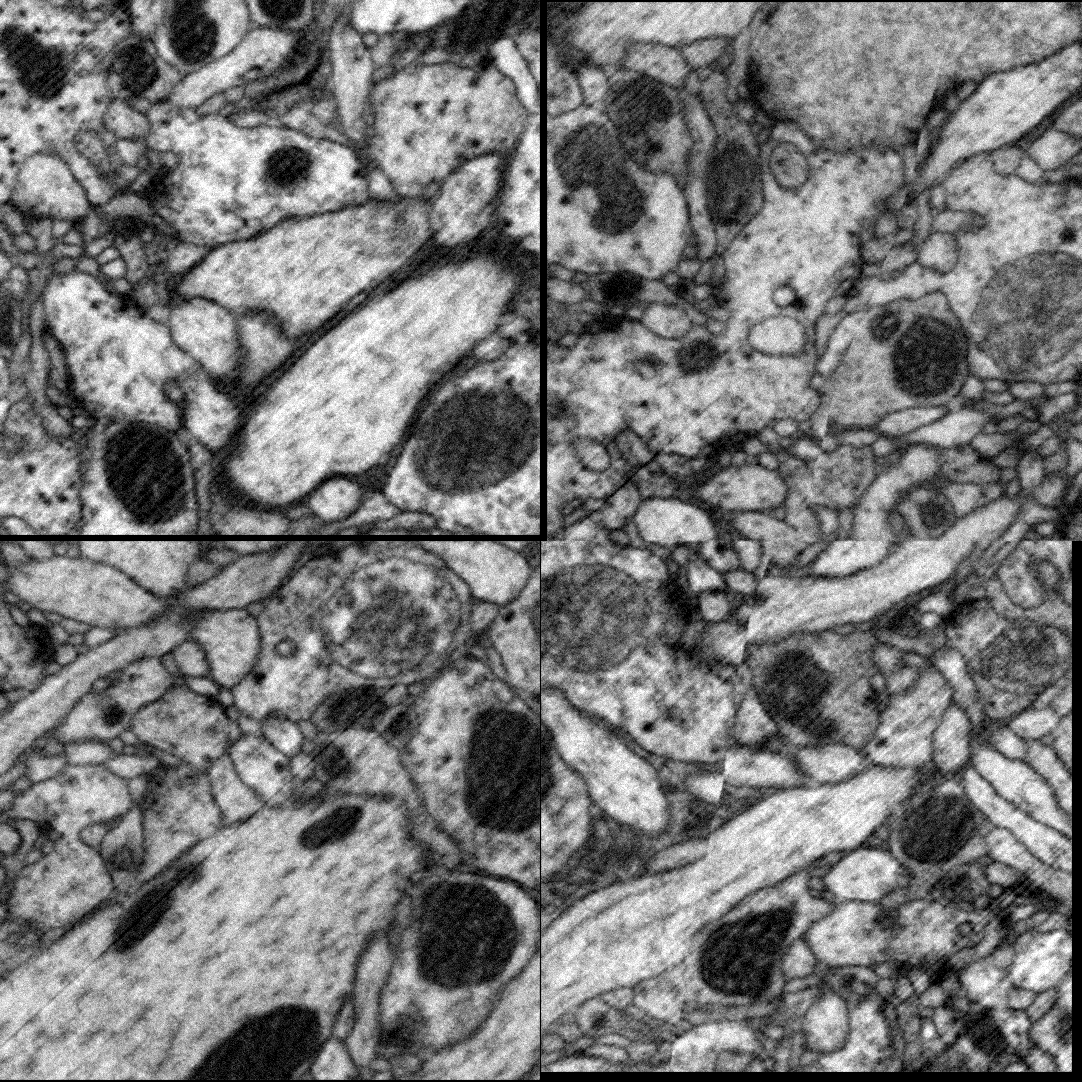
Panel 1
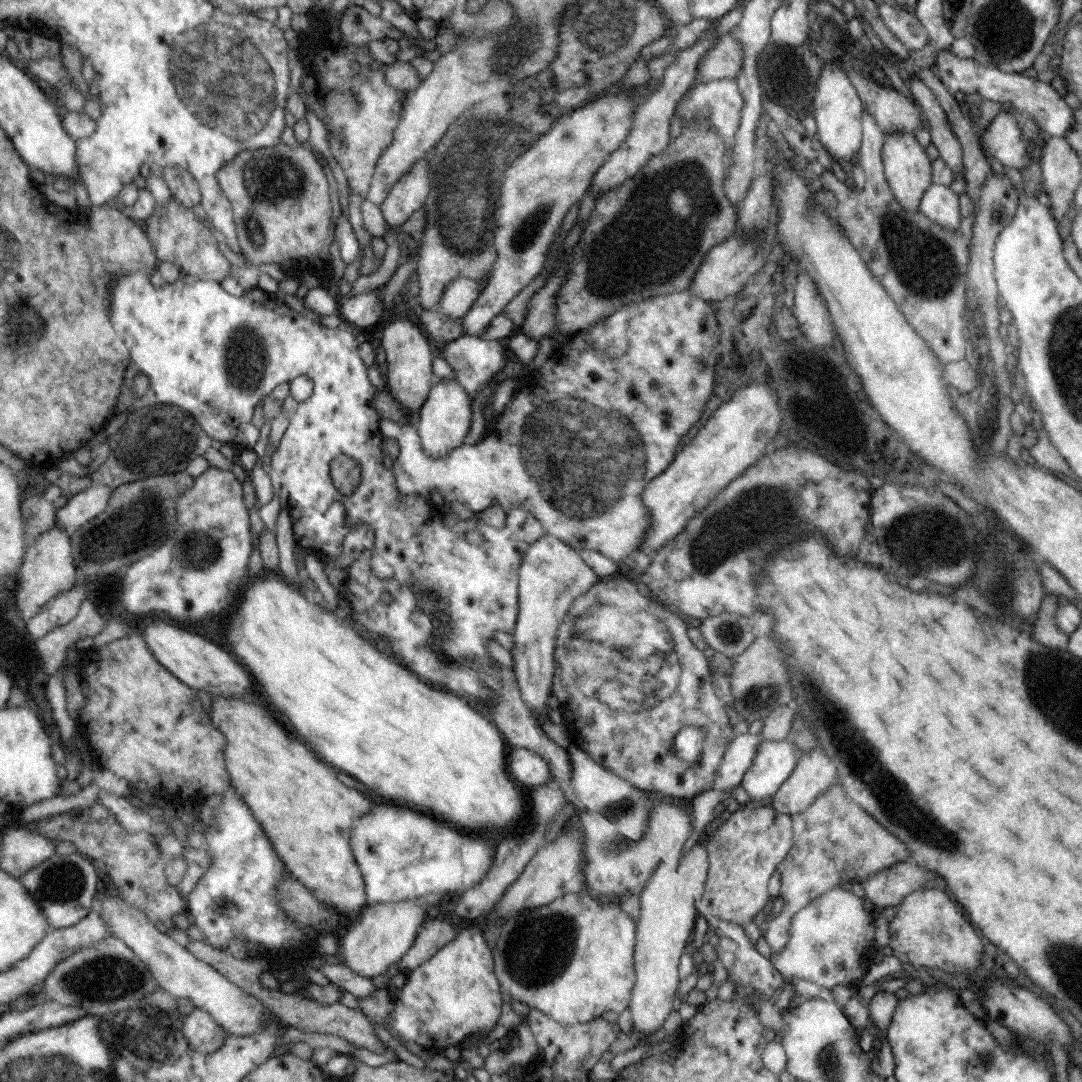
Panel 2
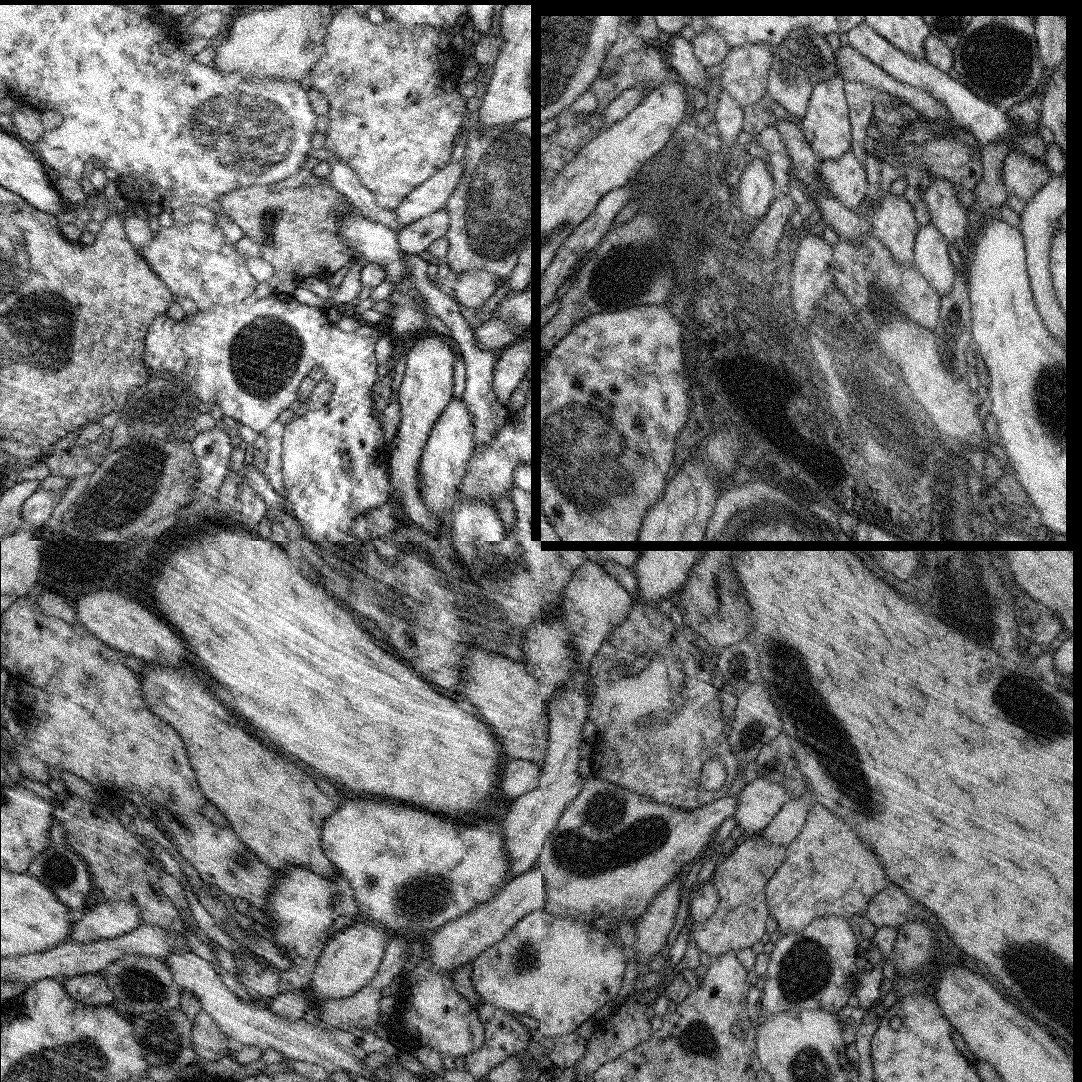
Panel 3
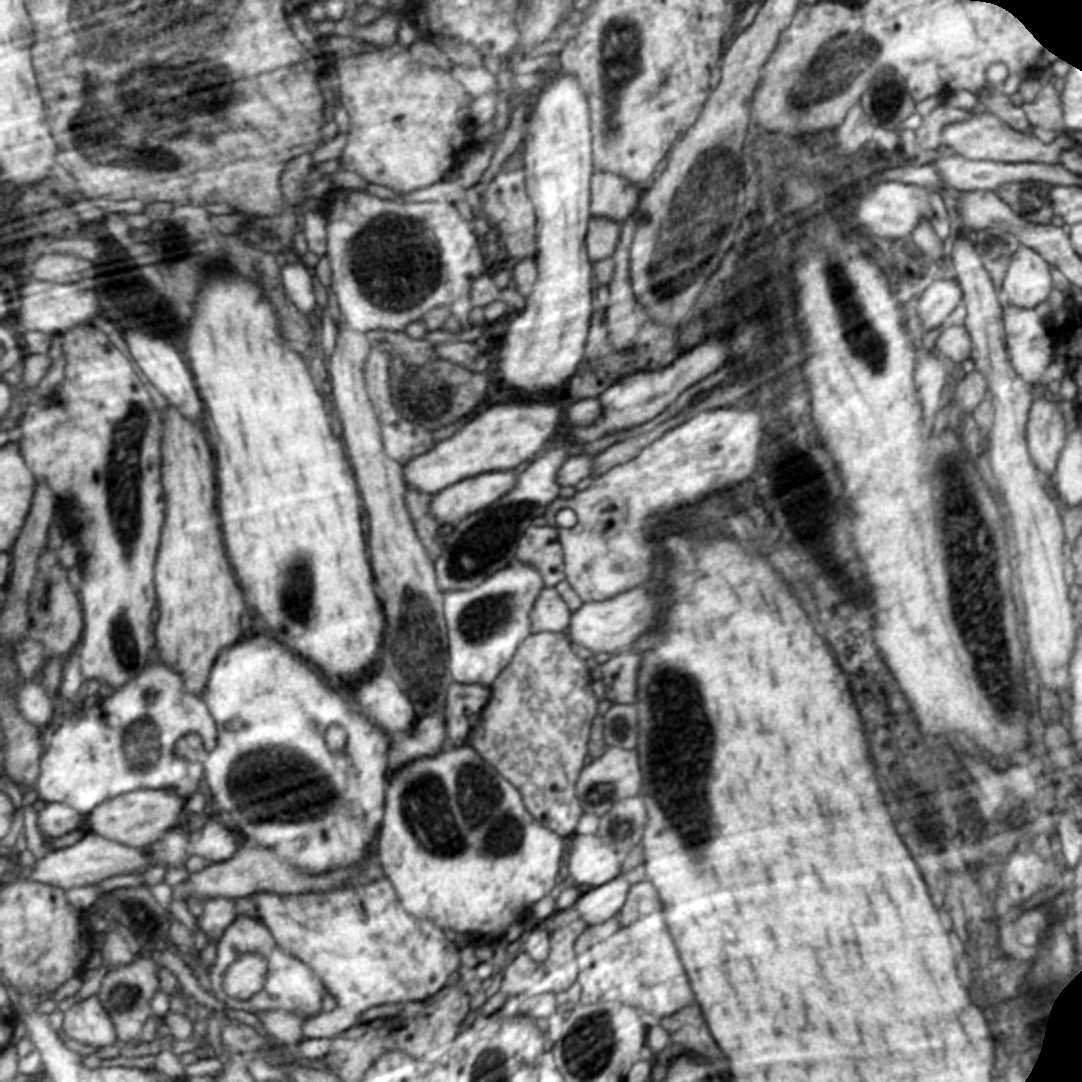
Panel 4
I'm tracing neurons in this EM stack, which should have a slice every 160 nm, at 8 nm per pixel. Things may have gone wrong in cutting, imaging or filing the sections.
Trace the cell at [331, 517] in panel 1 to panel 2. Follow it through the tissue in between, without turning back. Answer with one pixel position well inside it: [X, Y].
[527, 768]

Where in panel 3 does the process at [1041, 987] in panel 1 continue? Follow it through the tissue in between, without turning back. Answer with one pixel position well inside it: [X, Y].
[907, 30]

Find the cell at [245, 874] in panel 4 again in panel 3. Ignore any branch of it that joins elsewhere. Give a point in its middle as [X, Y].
[461, 942]

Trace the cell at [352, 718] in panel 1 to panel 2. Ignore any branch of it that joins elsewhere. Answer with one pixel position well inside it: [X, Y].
[720, 666]

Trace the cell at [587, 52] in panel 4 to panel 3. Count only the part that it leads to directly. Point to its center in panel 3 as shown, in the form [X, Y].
[396, 119]

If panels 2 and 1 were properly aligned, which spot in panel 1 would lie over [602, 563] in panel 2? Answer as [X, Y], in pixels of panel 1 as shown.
[489, 618]

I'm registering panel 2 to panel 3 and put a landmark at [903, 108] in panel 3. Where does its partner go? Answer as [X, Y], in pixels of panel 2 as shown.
[911, 74]

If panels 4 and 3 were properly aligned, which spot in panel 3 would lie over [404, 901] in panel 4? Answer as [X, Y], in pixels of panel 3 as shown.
[558, 928]

